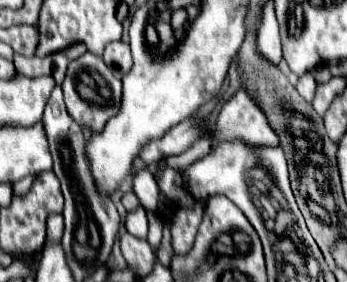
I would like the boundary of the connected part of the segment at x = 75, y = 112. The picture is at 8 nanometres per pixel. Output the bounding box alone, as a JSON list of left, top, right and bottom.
[63,52,121,132]

